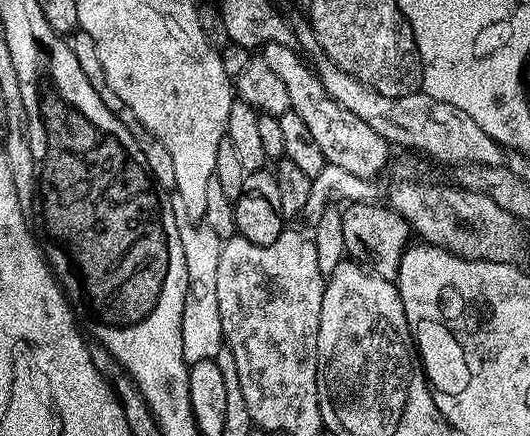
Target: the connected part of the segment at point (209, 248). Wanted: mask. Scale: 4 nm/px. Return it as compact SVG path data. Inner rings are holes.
M199 228L196 234L184 229L181 233L181 244L187 247L185 264L189 272L183 313L183 359L190 364L206 358L214 359L217 352L225 346L221 332L221 312L217 309L217 260L221 241L209 229Z

